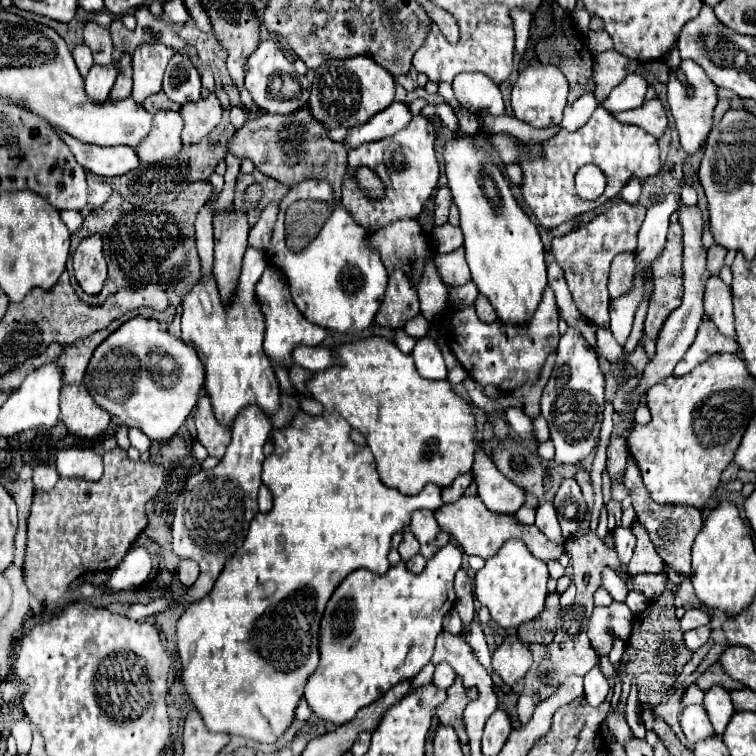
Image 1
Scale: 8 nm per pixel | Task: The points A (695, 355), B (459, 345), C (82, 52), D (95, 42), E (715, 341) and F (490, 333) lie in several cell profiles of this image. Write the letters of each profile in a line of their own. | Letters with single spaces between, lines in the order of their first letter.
A E
B F
C
D

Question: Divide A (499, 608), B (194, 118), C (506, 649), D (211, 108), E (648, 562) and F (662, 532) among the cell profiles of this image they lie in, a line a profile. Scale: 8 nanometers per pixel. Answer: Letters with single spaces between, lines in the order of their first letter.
A
B D
C
E
F

